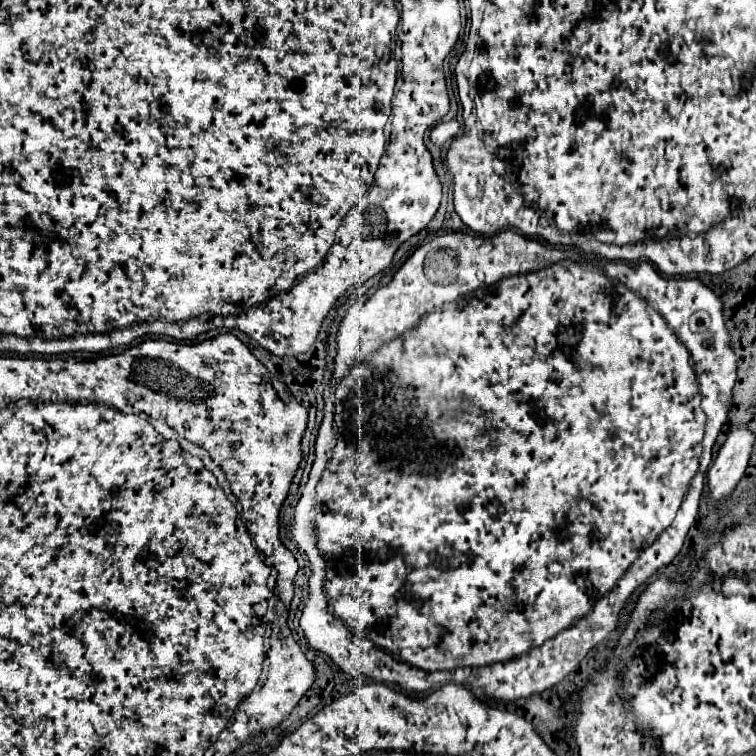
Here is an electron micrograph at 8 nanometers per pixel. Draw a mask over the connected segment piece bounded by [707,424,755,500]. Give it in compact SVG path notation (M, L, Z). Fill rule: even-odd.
M733 424L727 442L721 446L713 466L707 472L709 490L715 500L729 496L745 474L753 454L755 434L745 424Z

